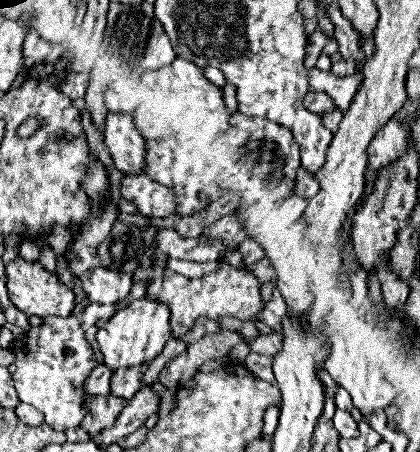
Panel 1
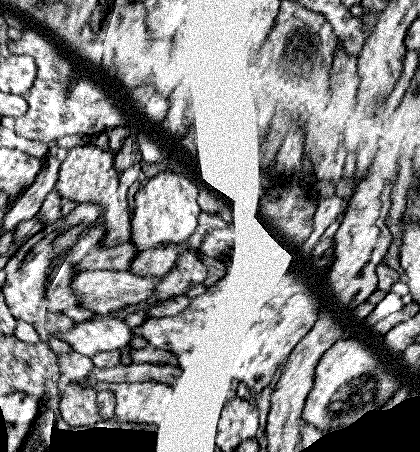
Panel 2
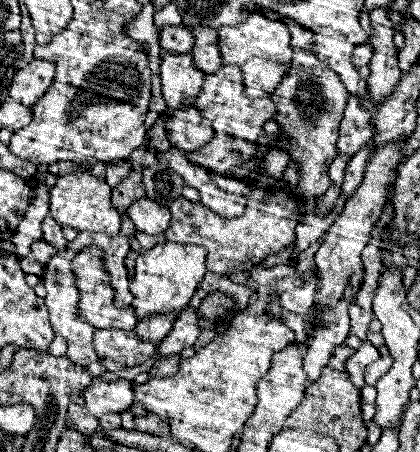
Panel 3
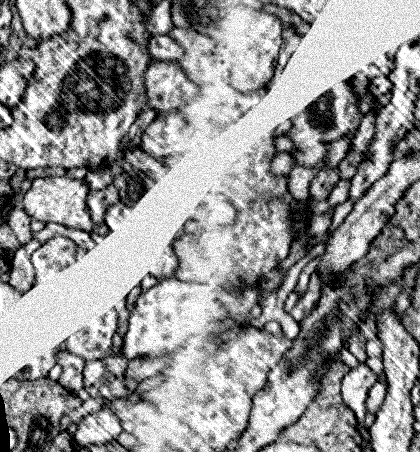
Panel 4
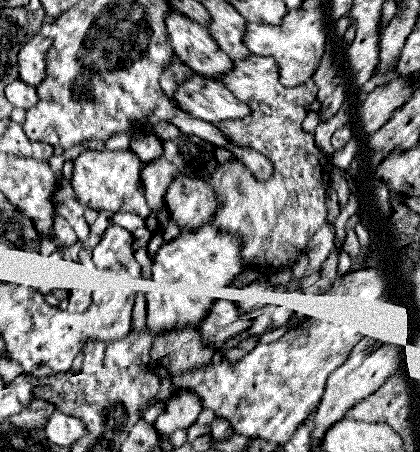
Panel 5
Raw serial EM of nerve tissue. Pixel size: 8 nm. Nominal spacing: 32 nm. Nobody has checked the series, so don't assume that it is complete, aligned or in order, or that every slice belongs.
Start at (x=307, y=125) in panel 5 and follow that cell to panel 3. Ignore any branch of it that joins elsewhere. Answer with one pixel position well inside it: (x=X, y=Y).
(x=278, y=160)

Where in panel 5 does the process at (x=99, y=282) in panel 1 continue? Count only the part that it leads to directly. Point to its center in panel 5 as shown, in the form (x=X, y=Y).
(x=191, y=203)

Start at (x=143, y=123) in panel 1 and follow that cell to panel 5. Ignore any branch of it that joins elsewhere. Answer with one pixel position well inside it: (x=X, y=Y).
(x=227, y=18)

